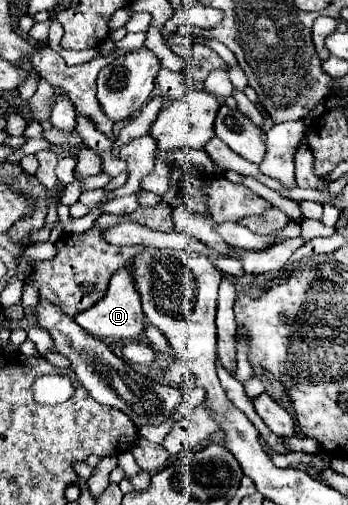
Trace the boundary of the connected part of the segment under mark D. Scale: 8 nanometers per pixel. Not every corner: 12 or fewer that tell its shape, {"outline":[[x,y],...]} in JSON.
{"outline":[[127,266],[75,316],[97,338],[139,340],[145,320]]}

